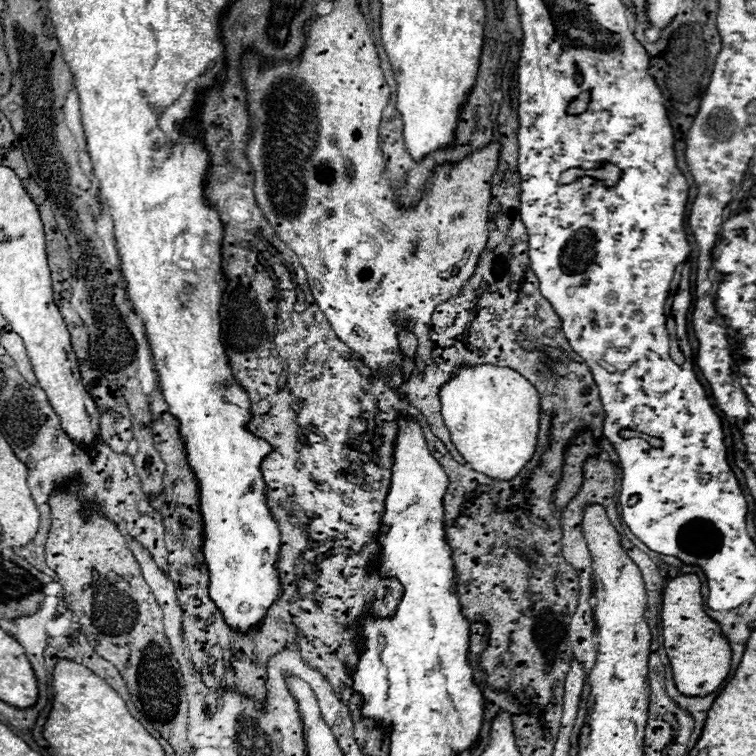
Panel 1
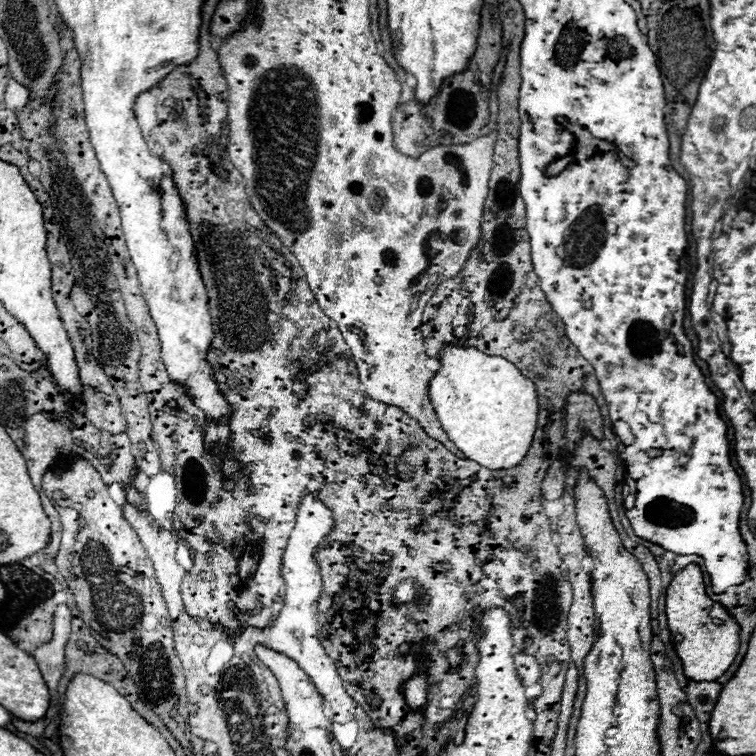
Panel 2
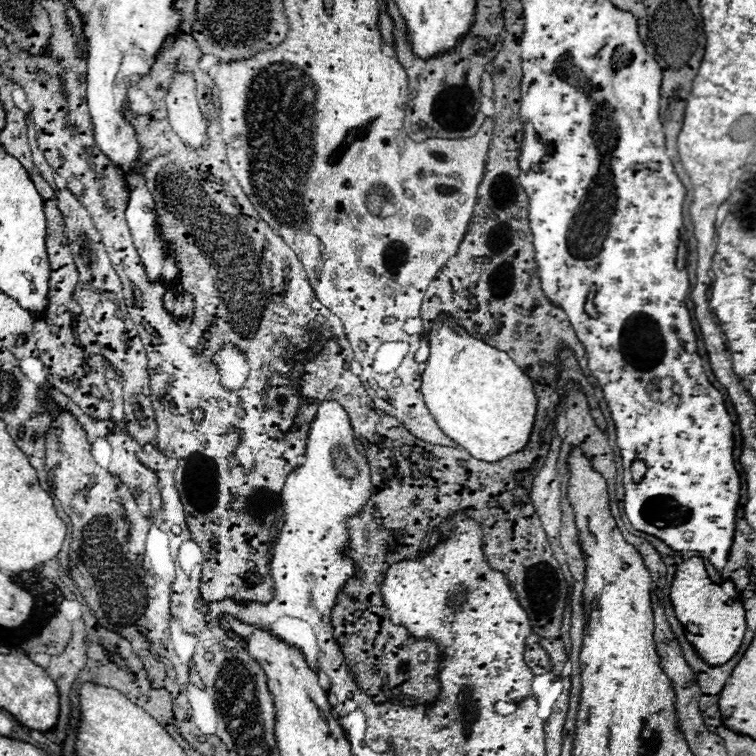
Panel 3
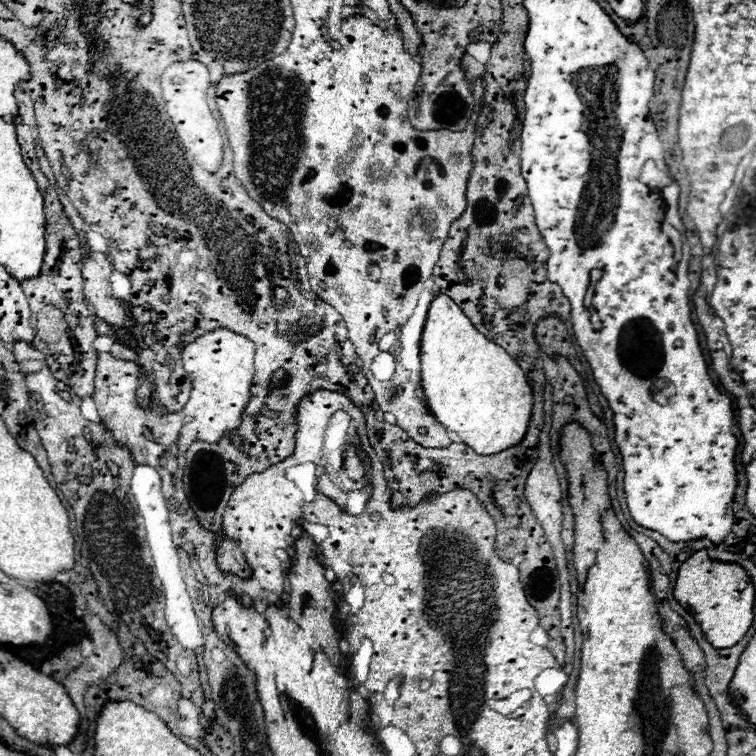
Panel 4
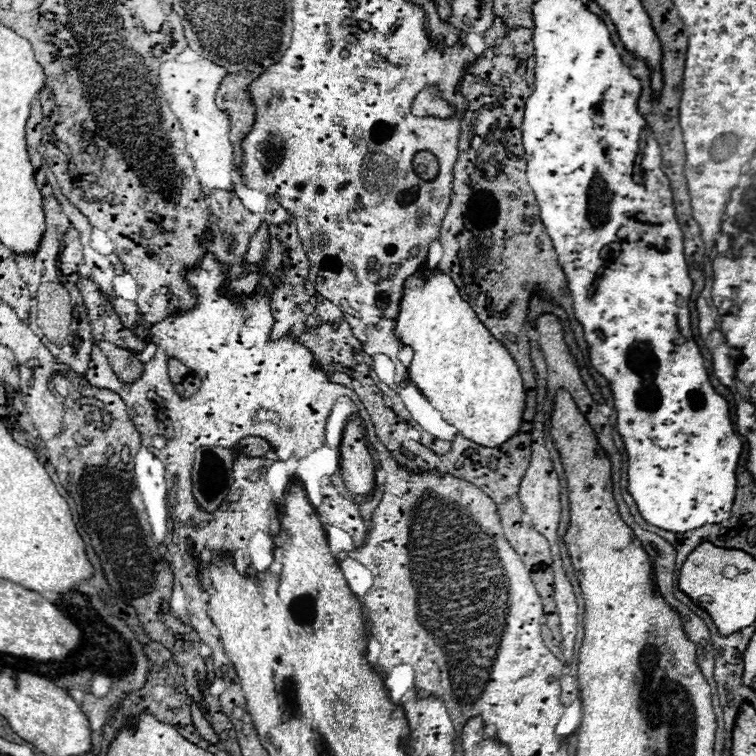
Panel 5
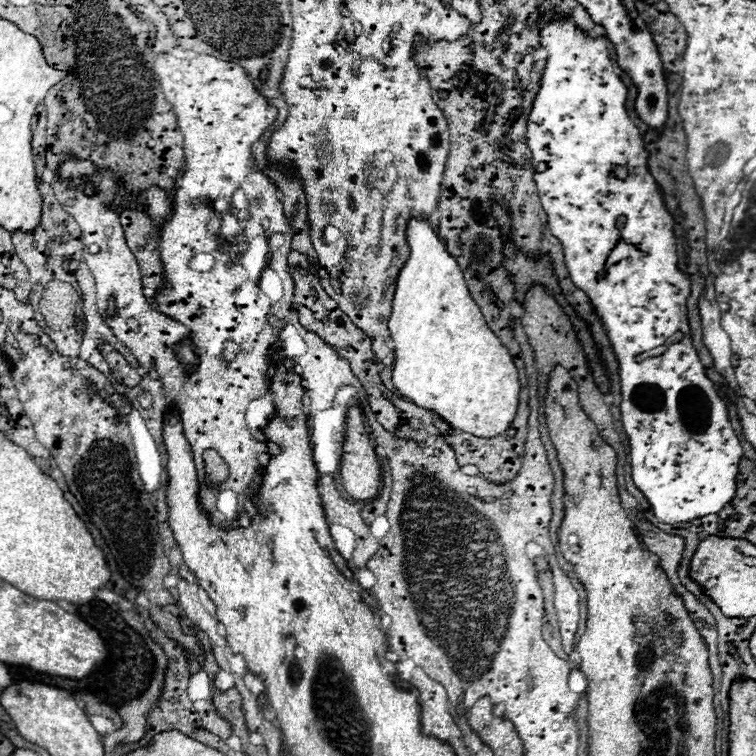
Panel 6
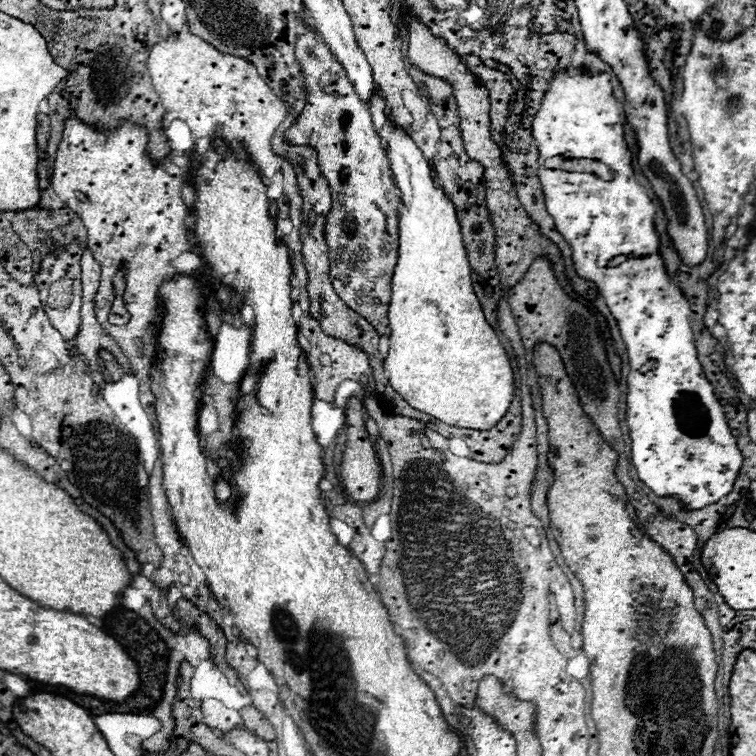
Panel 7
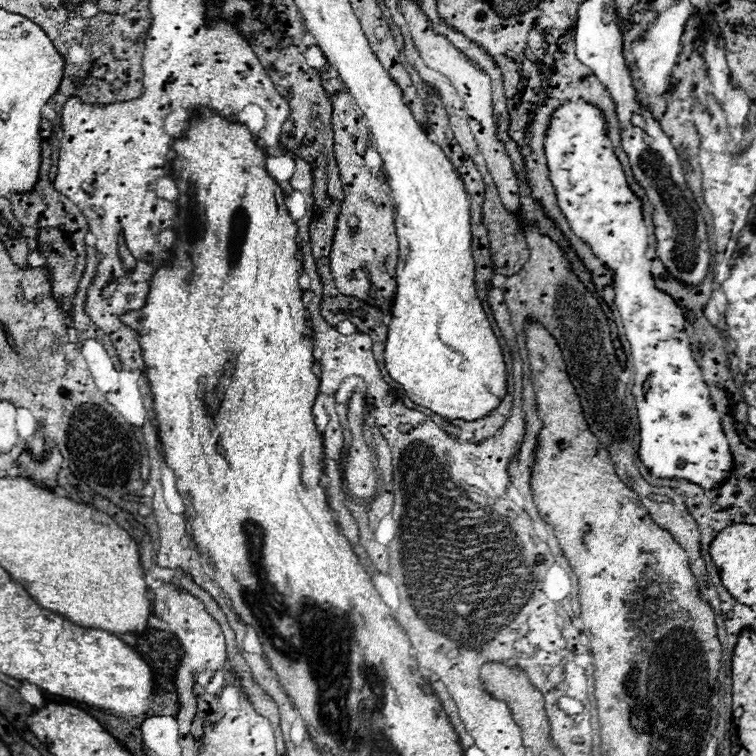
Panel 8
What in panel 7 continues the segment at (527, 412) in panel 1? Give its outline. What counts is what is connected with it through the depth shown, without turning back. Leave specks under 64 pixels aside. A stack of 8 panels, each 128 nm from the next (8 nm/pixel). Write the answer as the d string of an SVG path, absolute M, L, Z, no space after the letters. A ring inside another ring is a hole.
M382 98L370 100L370 112L388 152L396 186L402 192L400 250L388 308L390 354L384 360L390 384L412 408L450 426L490 430L512 404L514 372L474 294L454 206L442 188L436 188L432 168L412 138L386 120Z

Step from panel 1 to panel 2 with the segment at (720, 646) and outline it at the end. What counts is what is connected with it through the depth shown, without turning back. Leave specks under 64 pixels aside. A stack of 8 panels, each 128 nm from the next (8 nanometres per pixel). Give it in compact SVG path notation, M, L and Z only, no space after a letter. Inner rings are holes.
M690 564L672 578L666 590L666 618L674 650L688 680L714 682L730 668L740 646L738 624L718 602L712 602L706 596L700 566Z

